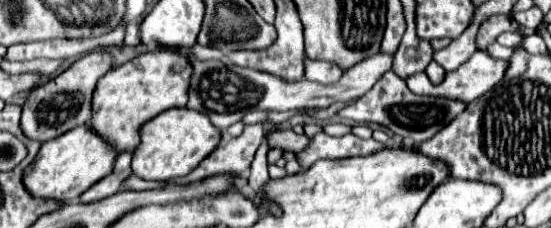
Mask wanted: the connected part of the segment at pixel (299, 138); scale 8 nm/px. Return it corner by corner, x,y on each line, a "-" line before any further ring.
276,130
276,132
268,134
268,140
270,140
272,148
278,146
288,152
302,152
308,148
312,138
308,138
306,134
296,134
292,130

